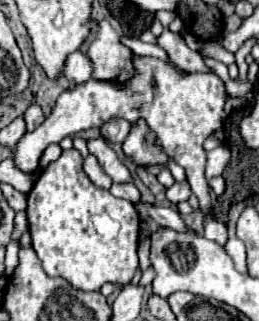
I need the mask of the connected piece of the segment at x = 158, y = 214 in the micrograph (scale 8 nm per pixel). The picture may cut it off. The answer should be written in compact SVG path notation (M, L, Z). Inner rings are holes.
M136 204L136 210L142 216L142 220L146 216L150 216L152 220L156 220L164 228L170 228L170 230L176 230L176 232L188 232L188 226L180 218L180 214L176 210L172 210L172 208L150 206L150 204Z

